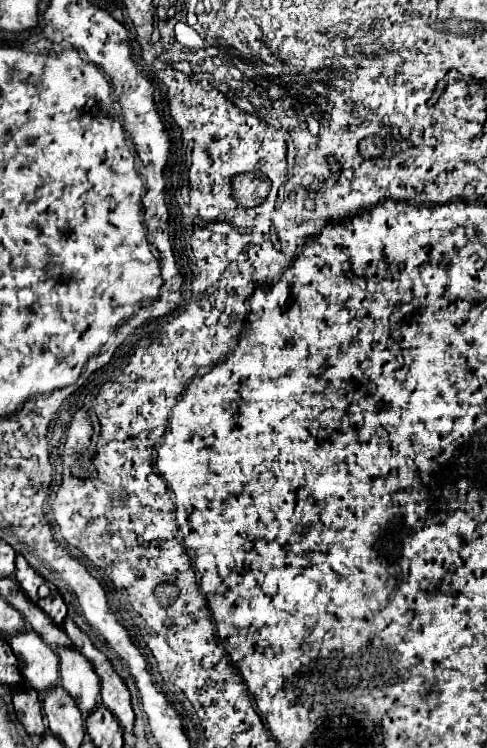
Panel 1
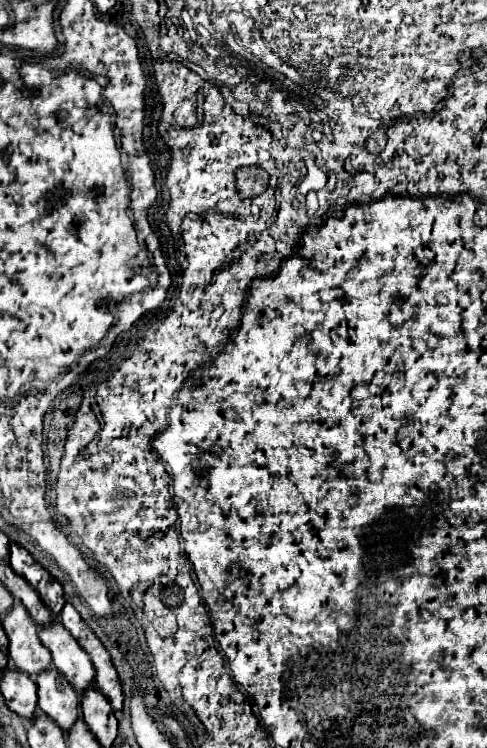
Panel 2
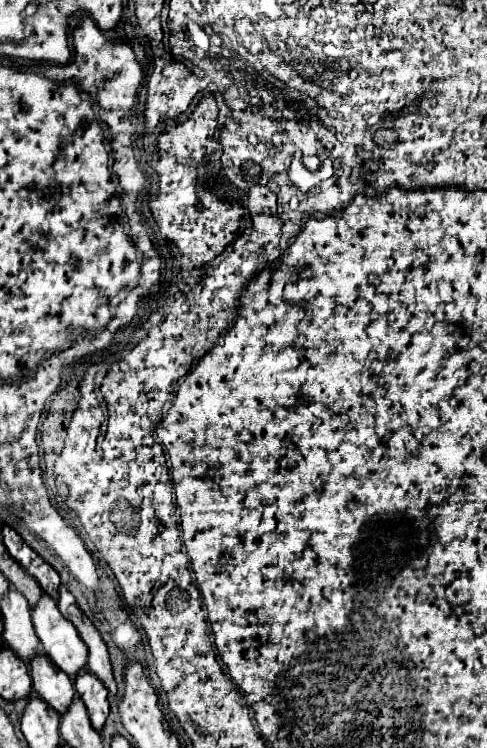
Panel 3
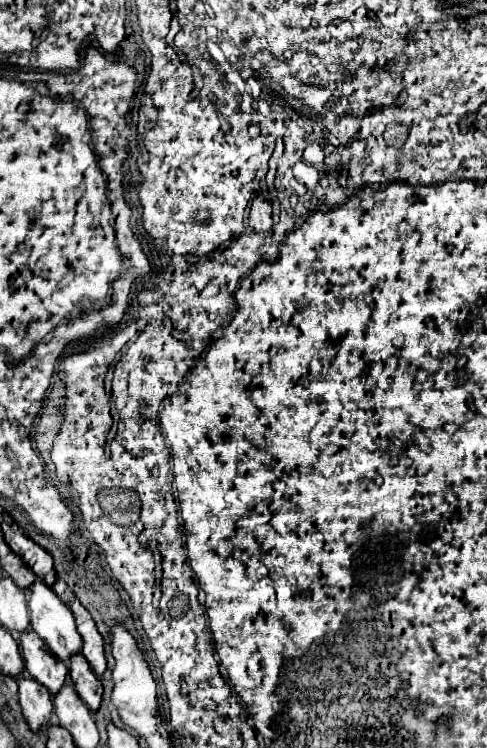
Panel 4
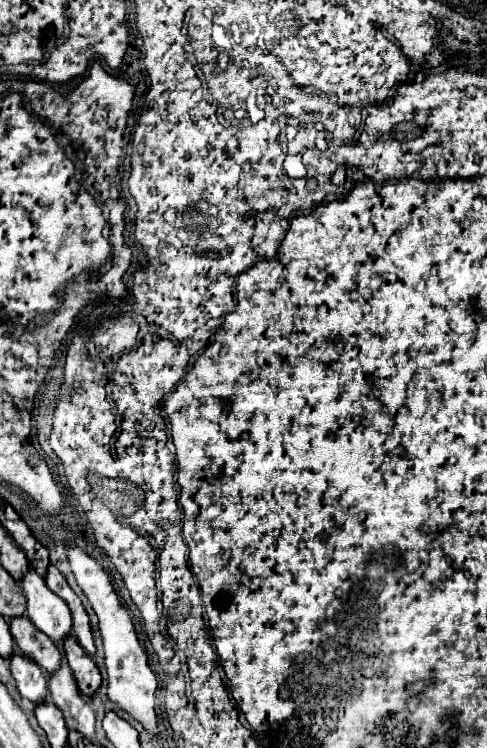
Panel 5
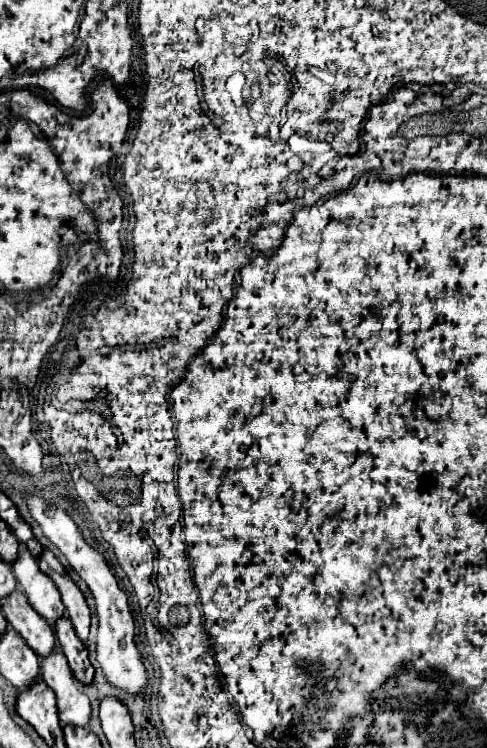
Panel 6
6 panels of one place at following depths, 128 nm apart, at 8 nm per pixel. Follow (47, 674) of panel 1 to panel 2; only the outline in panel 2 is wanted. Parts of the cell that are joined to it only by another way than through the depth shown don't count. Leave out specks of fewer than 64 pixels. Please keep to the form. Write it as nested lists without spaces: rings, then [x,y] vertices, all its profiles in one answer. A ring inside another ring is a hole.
[[[14,604],[12,612],[2,618],[2,626],[10,642],[8,652],[14,660],[16,670],[26,672],[32,678],[50,670],[52,656],[48,648],[44,648],[44,644],[40,642],[38,628],[22,604]]]

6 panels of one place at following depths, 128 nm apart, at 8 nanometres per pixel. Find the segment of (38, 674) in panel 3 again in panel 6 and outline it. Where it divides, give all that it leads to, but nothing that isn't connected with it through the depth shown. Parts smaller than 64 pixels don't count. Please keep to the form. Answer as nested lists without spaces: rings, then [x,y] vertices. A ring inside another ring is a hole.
[[[14,592],[12,596],[2,600],[2,612],[6,620],[12,624],[12,628],[24,638],[24,642],[40,656],[50,656],[56,648],[56,636],[50,624],[40,618],[28,600],[22,596],[22,592]]]

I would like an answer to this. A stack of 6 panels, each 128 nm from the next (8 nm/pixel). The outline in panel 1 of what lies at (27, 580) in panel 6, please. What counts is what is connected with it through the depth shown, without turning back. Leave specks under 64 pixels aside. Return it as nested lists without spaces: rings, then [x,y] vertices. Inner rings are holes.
[[[56,648],[60,656],[60,686],[72,696],[84,716],[90,716],[98,706],[100,680],[92,664],[74,648]]]

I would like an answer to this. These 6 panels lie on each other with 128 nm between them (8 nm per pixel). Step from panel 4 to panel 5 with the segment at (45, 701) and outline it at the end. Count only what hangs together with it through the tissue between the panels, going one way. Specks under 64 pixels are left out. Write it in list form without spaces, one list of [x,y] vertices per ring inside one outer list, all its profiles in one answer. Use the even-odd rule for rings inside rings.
[[[14,654],[10,658],[10,670],[12,670],[12,678],[24,698],[28,698],[34,704],[46,700],[48,680],[32,660],[28,660],[20,654]]]

